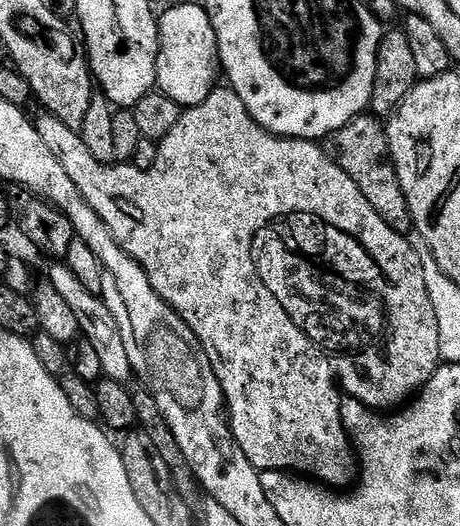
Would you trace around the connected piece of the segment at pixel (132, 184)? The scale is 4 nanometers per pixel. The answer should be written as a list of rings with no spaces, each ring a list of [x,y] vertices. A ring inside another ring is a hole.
[[[217,85],[206,101],[181,110],[178,125],[170,129],[165,139],[159,140],[156,164],[148,171],[124,161],[115,165],[98,161],[90,149],[86,149],[86,141],[82,141],[79,130],[58,121],[58,117],[53,115],[44,113],[41,116],[41,119],[35,120],[38,137],[42,137],[50,153],[58,157],[62,169],[66,169],[66,177],[78,185],[78,193],[82,193],[90,209],[98,213],[121,249],[144,266],[145,273],[150,277],[150,285],[154,285],[158,297],[165,299],[182,317],[182,321],[190,325],[206,349],[224,390],[232,436],[256,470],[261,473],[310,473],[313,480],[329,488],[351,488],[358,479],[358,455],[344,427],[340,390],[345,391],[345,396],[357,399],[367,407],[392,409],[395,403],[403,404],[409,397],[415,396],[442,363],[438,317],[434,317],[434,301],[430,301],[430,293],[426,289],[426,273],[422,273],[422,261],[418,261],[418,253],[414,253],[411,238],[394,233],[394,229],[390,229],[390,225],[386,225],[386,221],[382,221],[382,217],[370,209],[370,201],[362,197],[362,189],[350,181],[347,173],[332,160],[331,154],[325,148],[324,151],[320,148],[323,146],[319,142],[271,135],[266,128],[258,125],[258,121],[254,121],[254,117],[250,117],[246,105],[242,105],[242,97],[238,97],[238,93],[234,93],[227,85]]]

